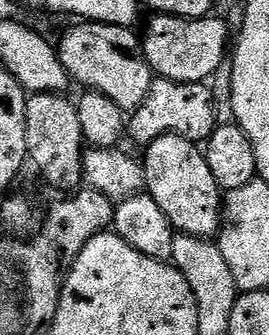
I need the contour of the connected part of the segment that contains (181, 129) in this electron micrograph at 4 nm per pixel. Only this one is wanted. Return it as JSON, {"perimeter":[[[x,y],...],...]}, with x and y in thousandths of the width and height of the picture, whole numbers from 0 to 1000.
{"perimeter":[[[580,233],[558,275],[543,275],[543,299],[506,328],[487,331],[468,364],[468,400],[517,442],[543,442],[587,406],[658,400],[732,430],[773,421],[773,409],[803,388],[803,304],[788,296],[777,260],[751,245],[636,245],[613,233]]]}

